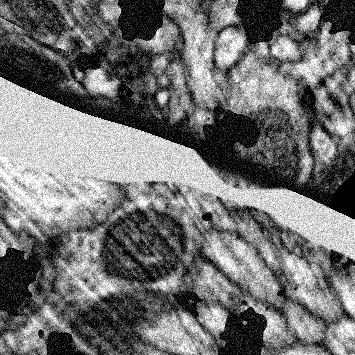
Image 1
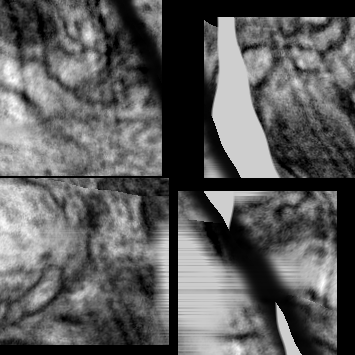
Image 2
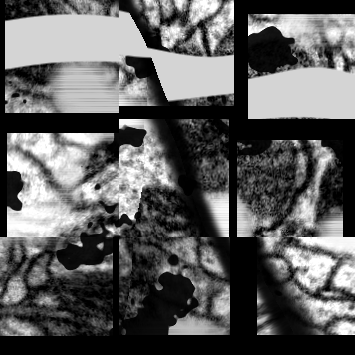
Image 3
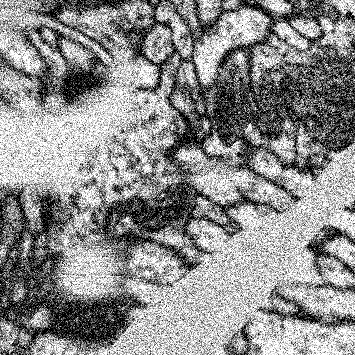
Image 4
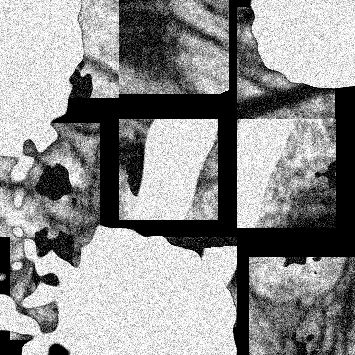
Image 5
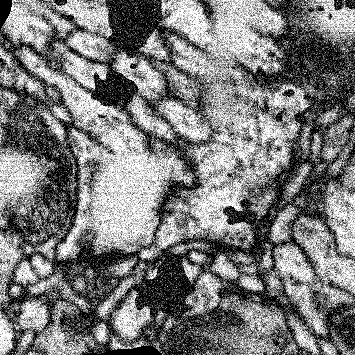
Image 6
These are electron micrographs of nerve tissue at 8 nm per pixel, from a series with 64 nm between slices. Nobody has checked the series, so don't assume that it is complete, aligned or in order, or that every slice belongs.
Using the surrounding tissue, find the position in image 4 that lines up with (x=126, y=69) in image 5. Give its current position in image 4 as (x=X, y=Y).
(x=74, y=345)

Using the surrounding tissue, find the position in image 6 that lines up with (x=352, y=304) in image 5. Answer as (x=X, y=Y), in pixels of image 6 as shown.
(x=293, y=151)

